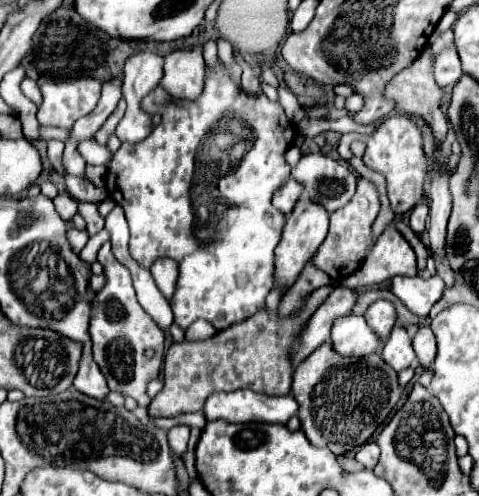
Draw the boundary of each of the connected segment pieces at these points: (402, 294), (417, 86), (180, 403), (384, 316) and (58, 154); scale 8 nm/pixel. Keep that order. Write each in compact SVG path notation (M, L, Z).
M397 275L391 279L391 293L415 315L425 317L429 315L431 307L441 299L445 291L443 279L433 275L429 279L423 279L419 275L415 277L403 277Z
M421 55L413 65L409 65L407 69L401 71L401 75L395 75L385 91L383 91L385 99L393 101L395 103L395 109L401 111L401 113L407 113L407 115L415 115L415 117L421 117L429 127L431 127L431 133L433 133L433 139L435 143L441 143L447 135L447 129L449 129L449 123L445 119L445 115L439 111L439 101L441 101L441 95L443 95L443 89L437 87L437 83L433 83L433 77L431 77L431 59L429 55Z
M325 285L309 293L305 297L301 311L297 311L295 315L281 317L277 311L263 309L253 317L235 323L231 329L217 333L213 339L205 343L187 343L187 341L179 345L173 343L163 363L165 387L151 399L151 405L147 407L149 417L175 417L181 413L201 411L205 399L213 391L251 389L255 393L267 393L267 395L291 393L291 373L293 373L289 361L291 343L301 331L301 327L305 327L305 319L309 319L309 315L329 297L329 291L333 289L335 285Z
M379 299L379 301L375 301L375 303L369 305L369 309L365 313L365 321L369 323L369 327L373 327L375 335L382 341L380 347L376 350L377 355L381 355L381 348L385 341L387 341L393 325L395 325L395 319L397 319L395 307L389 301Z
M51 139L47 141L48 158L52 166L55 167L61 175L65 175L65 173L63 173L63 167L61 167L64 146L64 142L58 139Z

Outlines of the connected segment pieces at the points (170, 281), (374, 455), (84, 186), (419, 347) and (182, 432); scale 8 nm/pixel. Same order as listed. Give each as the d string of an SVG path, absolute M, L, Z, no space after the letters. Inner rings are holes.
M161 257L157 261L153 261L151 265L151 273L153 273L153 279L159 287L159 291L171 299L173 293L175 293L175 287L177 287L177 277L179 277L179 267L173 259L167 259L167 257Z
M365 443L365 445L357 451L355 459L357 459L361 465L365 465L367 469L373 469L373 467L377 465L377 461L379 461L379 445L377 445L377 443Z
M67 175L65 179L67 191L77 199L77 201L91 201L91 203L99 203L103 199L107 199L107 191L95 187L89 179L85 177L77 177L77 175Z
M419 327L415 337L413 337L413 349L417 353L419 365L423 369L431 369L435 353L437 353L437 345L435 345L435 335L431 333L429 327Z
M177 425L177 427L169 429L169 445L179 457L187 449L187 441L189 441L189 427L187 425Z

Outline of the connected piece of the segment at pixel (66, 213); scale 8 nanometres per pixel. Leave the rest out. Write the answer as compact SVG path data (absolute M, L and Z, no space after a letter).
M59 193L55 199L55 209L57 213L65 219L65 221L71 221L71 217L77 213L77 201L69 195L69 193Z

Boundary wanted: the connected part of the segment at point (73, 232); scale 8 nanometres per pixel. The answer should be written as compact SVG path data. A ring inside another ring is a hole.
M69 229L67 231L67 237L69 237L69 243L71 243L71 247L75 249L75 251L81 251L83 247L85 247L85 243L89 241L89 233L87 233L87 229Z

